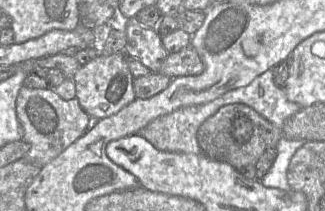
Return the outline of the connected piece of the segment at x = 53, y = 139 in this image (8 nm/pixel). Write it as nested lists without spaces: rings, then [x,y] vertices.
[[[22,86],[17,96],[16,114],[23,129],[22,140],[30,145],[24,158],[39,167],[44,167],[83,136],[90,117],[77,98],[63,100],[51,88],[32,89],[26,86]]]

